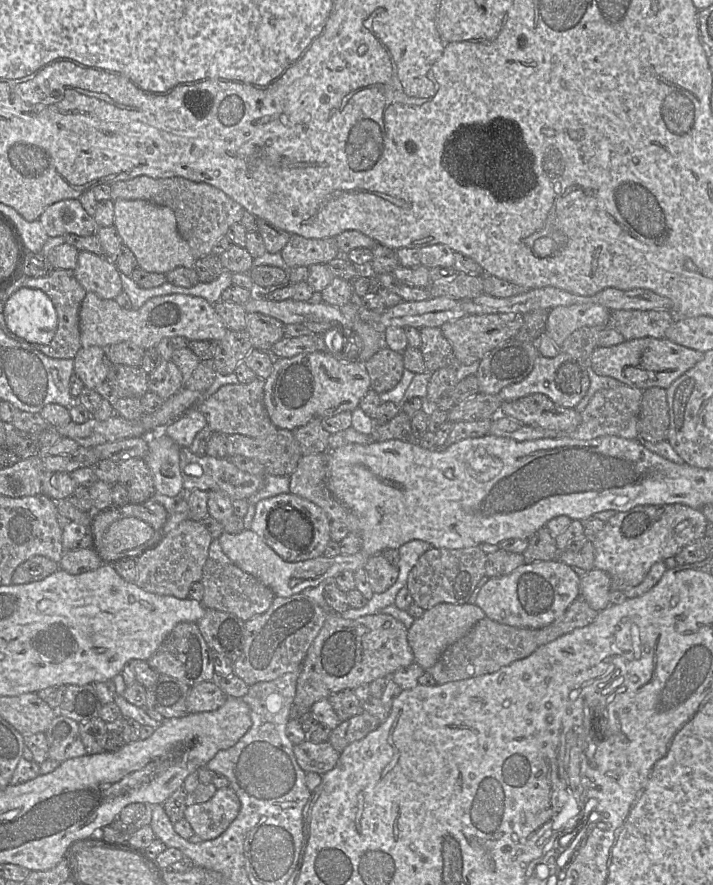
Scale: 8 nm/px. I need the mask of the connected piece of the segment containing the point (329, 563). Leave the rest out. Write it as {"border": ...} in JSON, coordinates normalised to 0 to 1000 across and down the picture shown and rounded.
{"border":[[[342,598],[332,603],[313,601],[307,612],[314,626],[338,644],[352,649],[379,664],[386,673],[405,675],[422,670],[429,664],[447,661],[452,656],[467,653],[477,646],[511,642],[515,629],[508,623],[495,627],[475,626],[468,629],[447,628],[439,632],[401,635],[352,598]]]}

